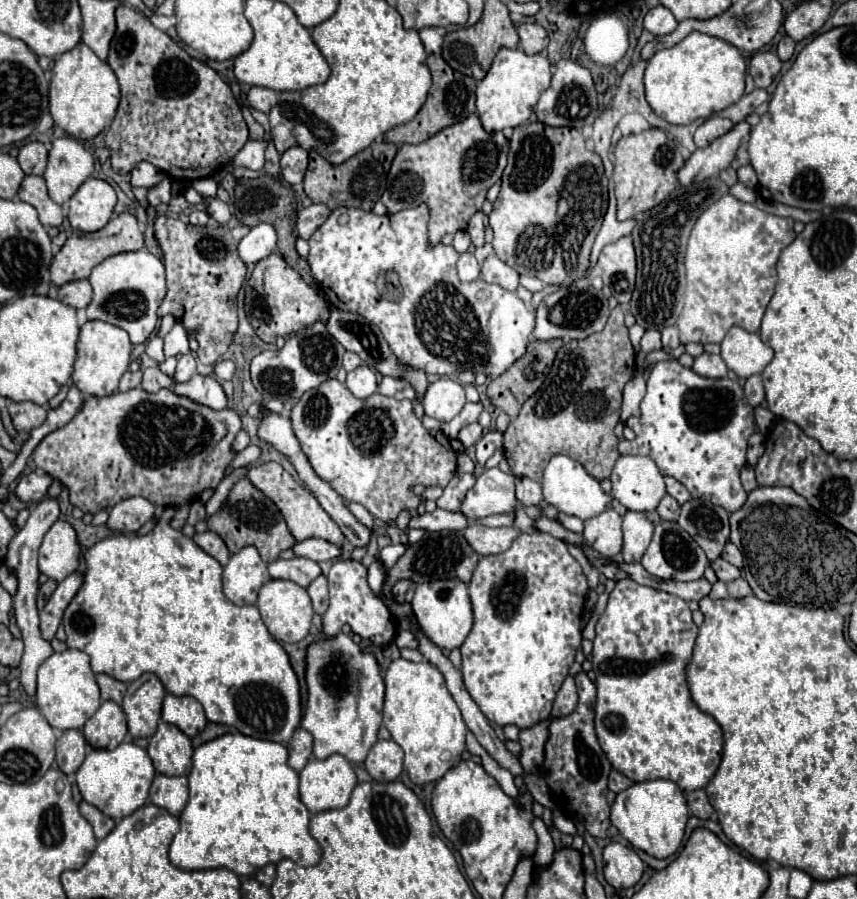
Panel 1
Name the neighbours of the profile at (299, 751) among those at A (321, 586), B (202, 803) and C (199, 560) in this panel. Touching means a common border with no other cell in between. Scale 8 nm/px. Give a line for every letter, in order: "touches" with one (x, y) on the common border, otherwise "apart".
A: apart
B: touches (287, 760)
C: touches (292, 734)

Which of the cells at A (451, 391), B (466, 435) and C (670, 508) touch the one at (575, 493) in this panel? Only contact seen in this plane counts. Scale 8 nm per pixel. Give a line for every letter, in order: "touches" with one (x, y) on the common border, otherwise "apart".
A: apart
B: apart
C: apart

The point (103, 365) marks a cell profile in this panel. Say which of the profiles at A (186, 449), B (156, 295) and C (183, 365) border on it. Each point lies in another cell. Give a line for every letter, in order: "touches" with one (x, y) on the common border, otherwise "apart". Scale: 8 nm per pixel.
A: touches (101, 396)
B: touches (117, 327)
C: apart

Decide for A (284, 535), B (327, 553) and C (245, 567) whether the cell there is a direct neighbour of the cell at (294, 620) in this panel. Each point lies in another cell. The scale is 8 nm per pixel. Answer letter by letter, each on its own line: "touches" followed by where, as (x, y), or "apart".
A: apart
B: apart
C: touches (259, 590)

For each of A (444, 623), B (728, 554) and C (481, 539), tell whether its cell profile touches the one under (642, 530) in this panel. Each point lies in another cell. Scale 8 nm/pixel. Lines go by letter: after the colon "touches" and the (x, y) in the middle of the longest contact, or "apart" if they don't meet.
A: apart
B: apart
C: apart

